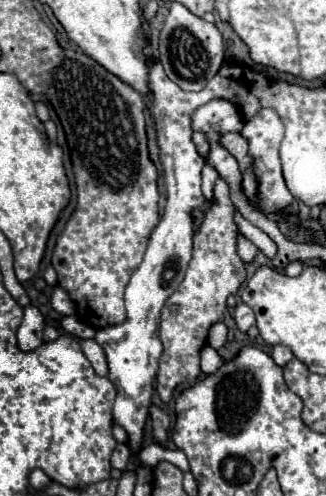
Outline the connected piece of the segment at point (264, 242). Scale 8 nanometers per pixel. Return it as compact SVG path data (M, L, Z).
M237 214L237 226L239 226L239 232L241 232L245 238L249 238L265 256L273 258L273 256L277 254L275 242L273 242L263 230L259 230L257 226L253 226L253 224L247 222L245 218L241 218L241 214Z

